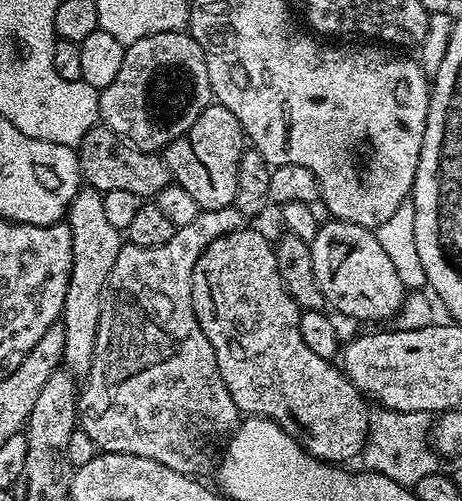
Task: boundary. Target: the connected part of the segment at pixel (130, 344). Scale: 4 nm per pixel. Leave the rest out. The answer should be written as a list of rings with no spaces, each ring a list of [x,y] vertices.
[[[235,205],[216,210],[199,210],[196,218],[191,218],[187,223],[176,229],[173,240],[166,244],[157,244],[157,248],[141,248],[124,244],[119,250],[117,264],[113,264],[113,272],[109,272],[107,287],[103,289],[103,303],[101,304],[101,320],[97,324],[97,344],[93,352],[93,364],[87,373],[85,381],[79,391],[79,404],[77,407],[77,422],[82,430],[94,440],[100,451],[111,453],[132,453],[133,456],[143,456],[148,460],[155,460],[158,464],[165,464],[174,471],[190,476],[204,476],[212,473],[217,459],[221,454],[221,447],[231,437],[236,426],[241,421],[241,412],[233,404],[233,396],[229,396],[229,388],[221,380],[221,372],[217,368],[217,356],[213,356],[213,344],[209,344],[209,336],[201,332],[201,324],[197,320],[197,312],[193,308],[193,292],[191,281],[193,280],[193,268],[197,260],[221,235],[234,230],[242,230],[245,226],[243,213]]]

